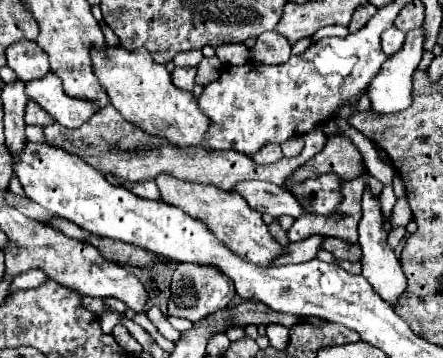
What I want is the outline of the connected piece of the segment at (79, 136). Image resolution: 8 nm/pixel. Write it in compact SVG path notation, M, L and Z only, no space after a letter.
M106 105L100 109L96 115L92 115L82 127L78 129L68 129L60 123L44 127L44 137L48 145L56 145L68 153L78 155L82 161L98 169L100 173L108 175L112 173L114 177L118 175L120 179L128 181L142 181L142 179L154 179L158 173L166 171L172 173L174 177L180 179L192 179L198 183L214 183L220 189L234 189L242 181L250 179L260 179L260 181L270 181L276 185L284 185L284 179L292 175L296 167L302 167L312 155L320 153L324 149L324 131L316 127L316 131L310 131L304 135L304 151L298 157L284 157L280 163L274 165L256 165L252 163L250 157L236 153L236 151L220 151L220 149L204 149L204 147L180 147L168 143L164 137L158 135L148 135L140 127L128 123L112 105Z

